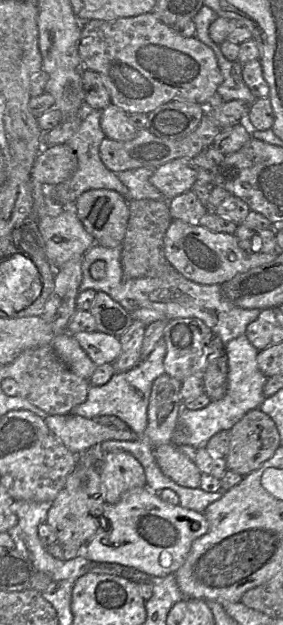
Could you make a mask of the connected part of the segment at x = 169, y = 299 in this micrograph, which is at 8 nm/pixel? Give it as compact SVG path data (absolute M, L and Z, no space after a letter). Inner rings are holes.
M100 244L92 245L82 257L82 281L79 286L79 292L86 289L103 291L112 299L121 304L129 313L139 308L150 308L163 312L169 320L175 318L198 318L203 321L221 341L226 344L230 340L244 335L247 326L253 322L260 314L260 309L245 309L238 307L226 299L222 294L221 284L204 285L192 282L186 279L182 274L173 272L167 278L129 278L124 274L121 264L121 246L105 247ZM95 261L104 261L106 264L105 276L100 280L95 280L90 273L90 267Z

